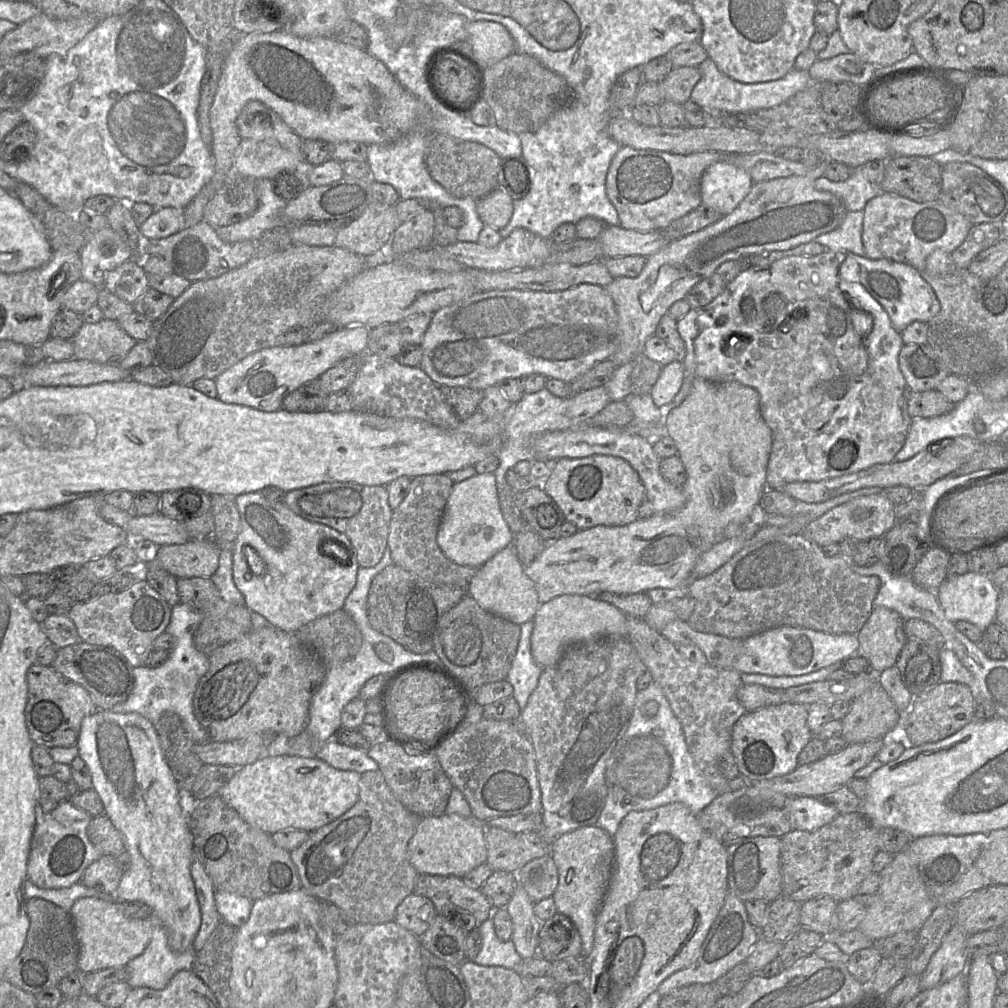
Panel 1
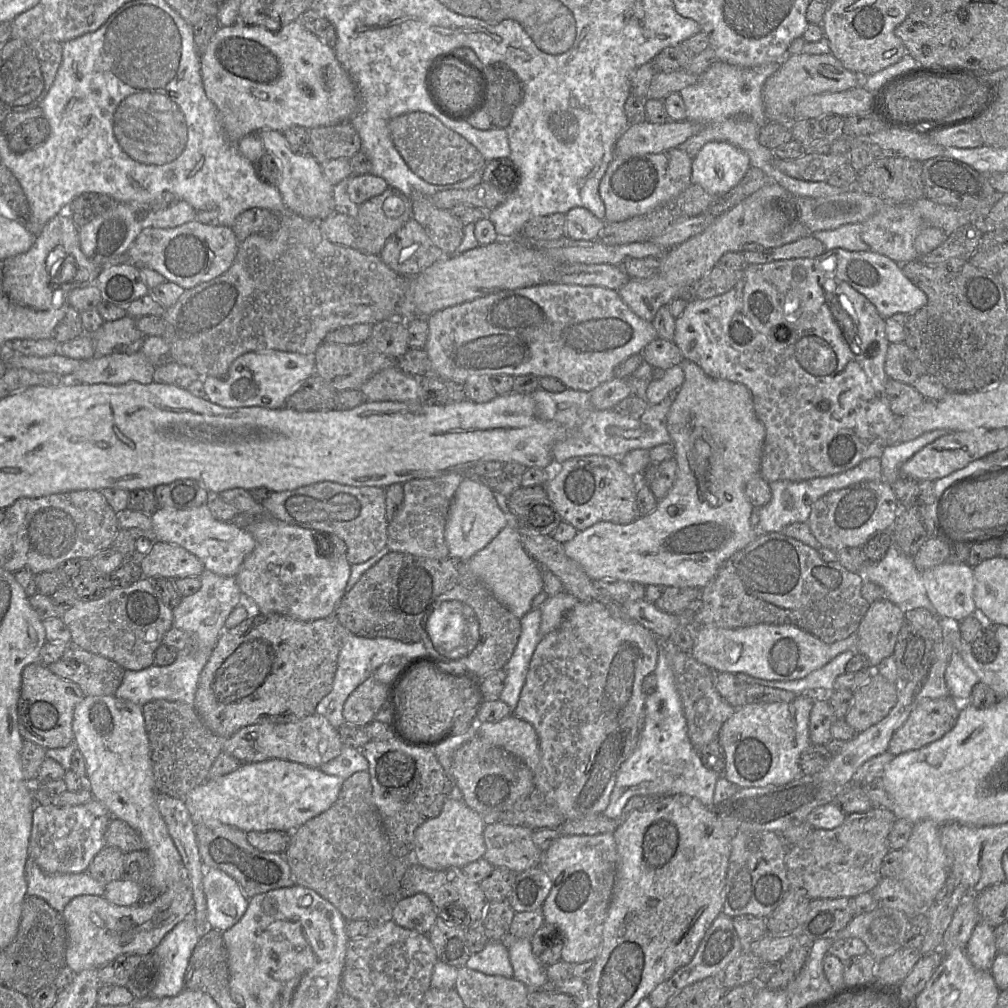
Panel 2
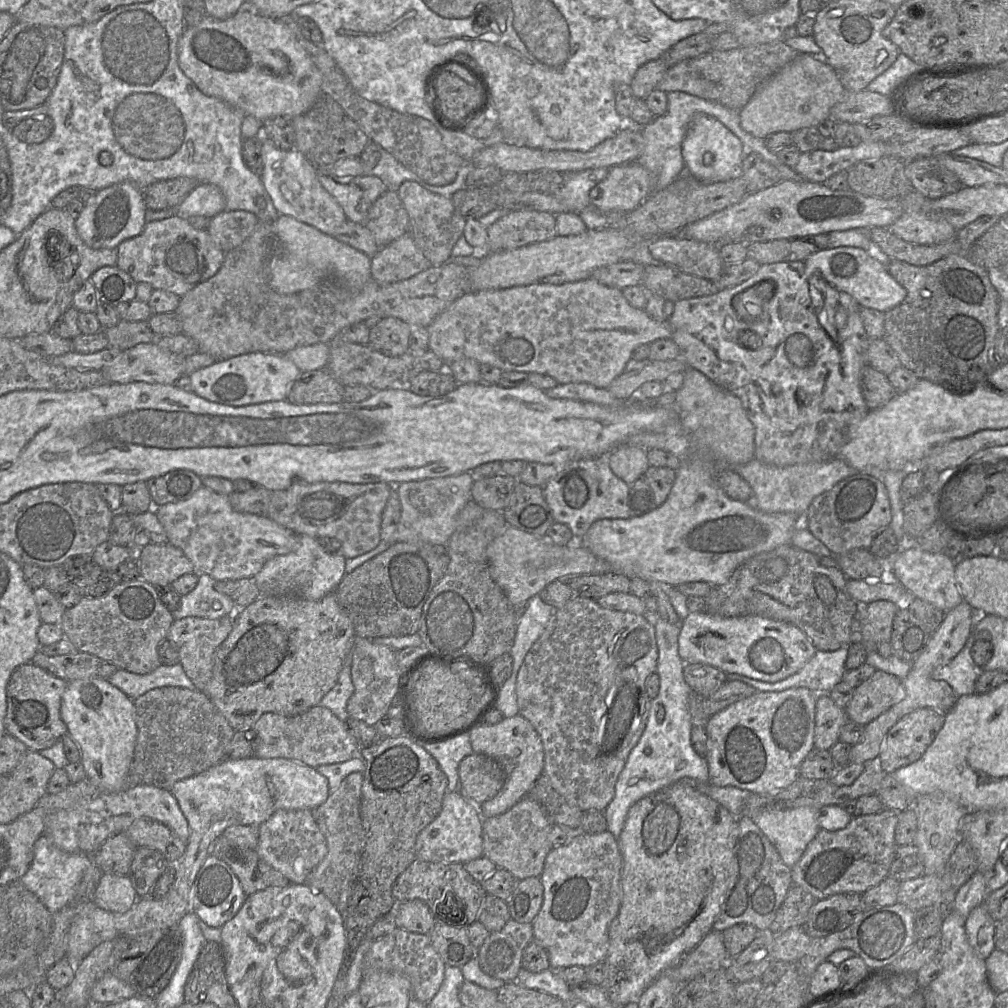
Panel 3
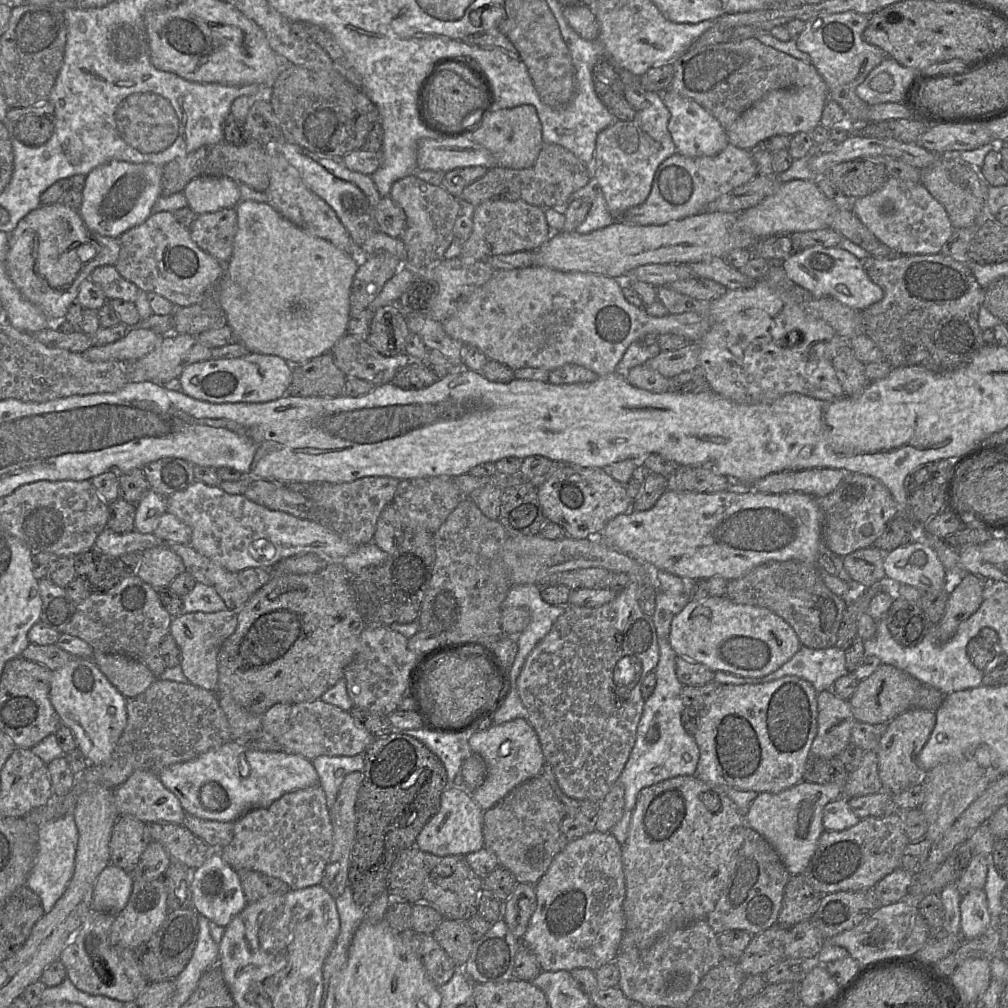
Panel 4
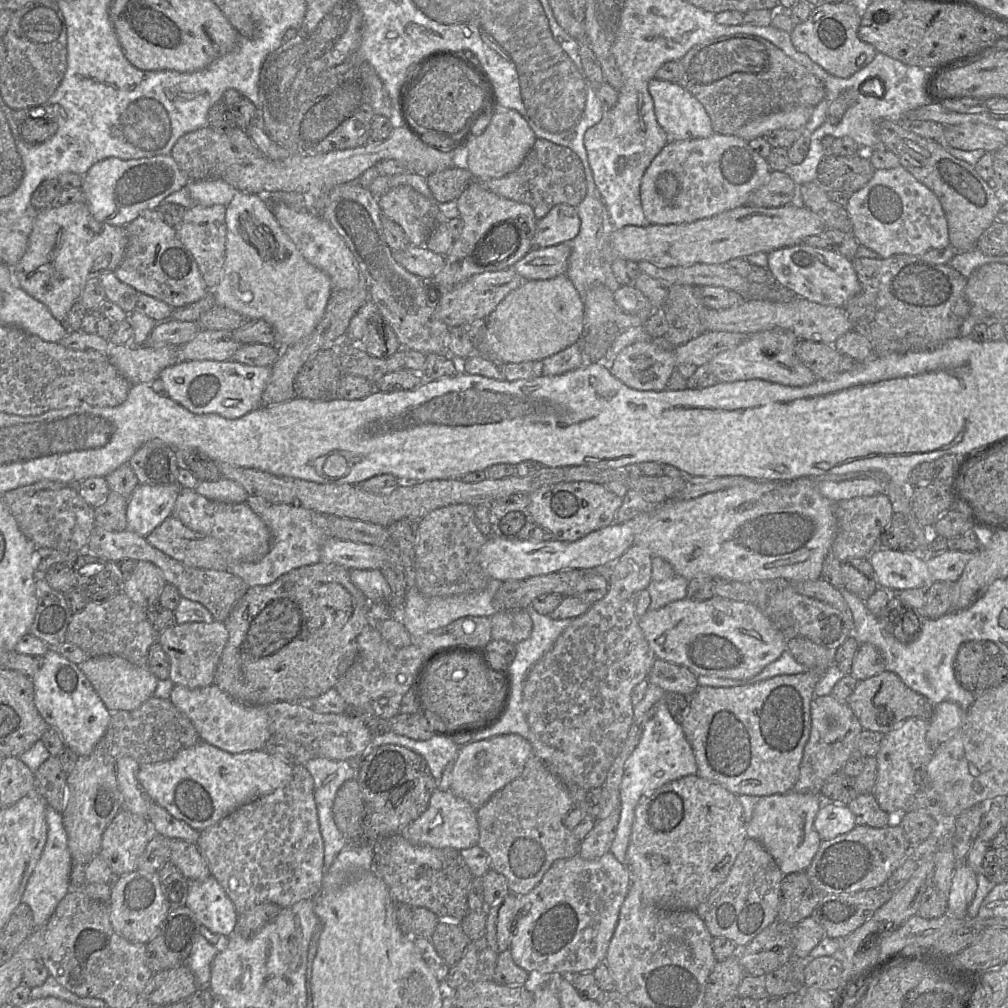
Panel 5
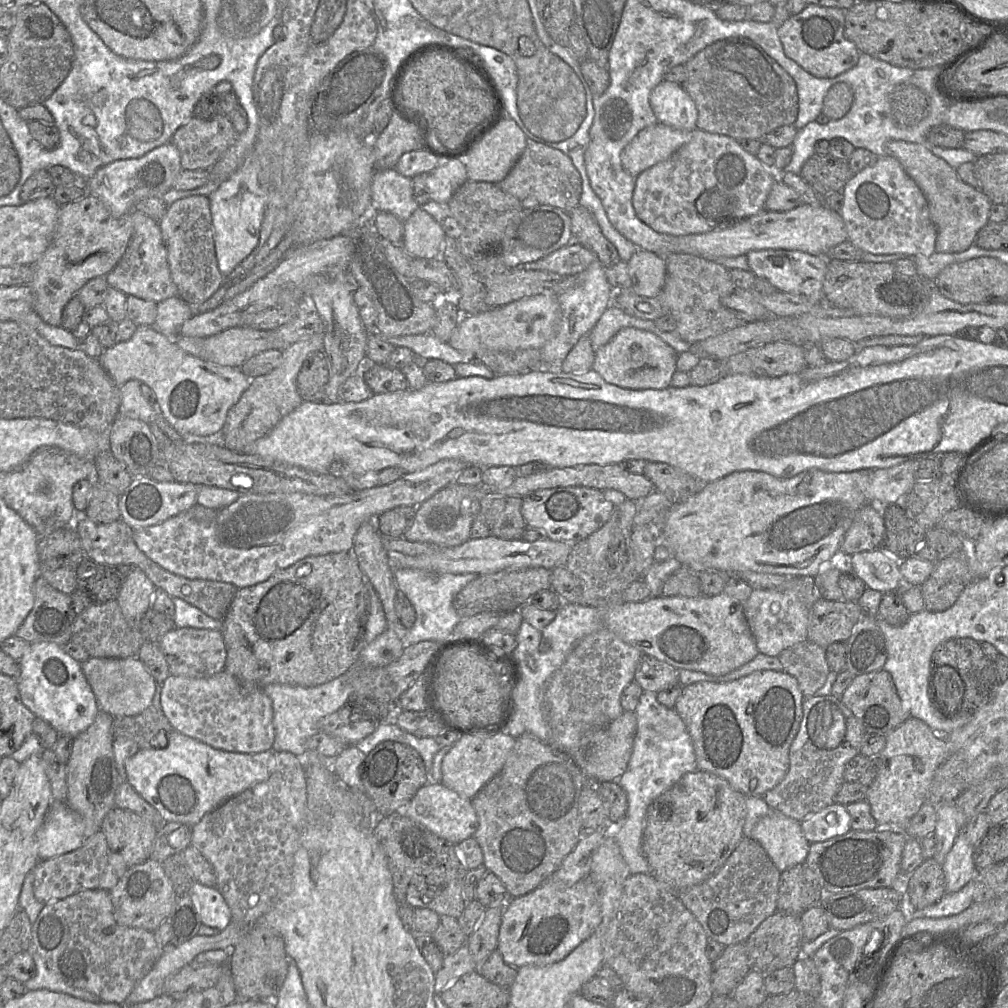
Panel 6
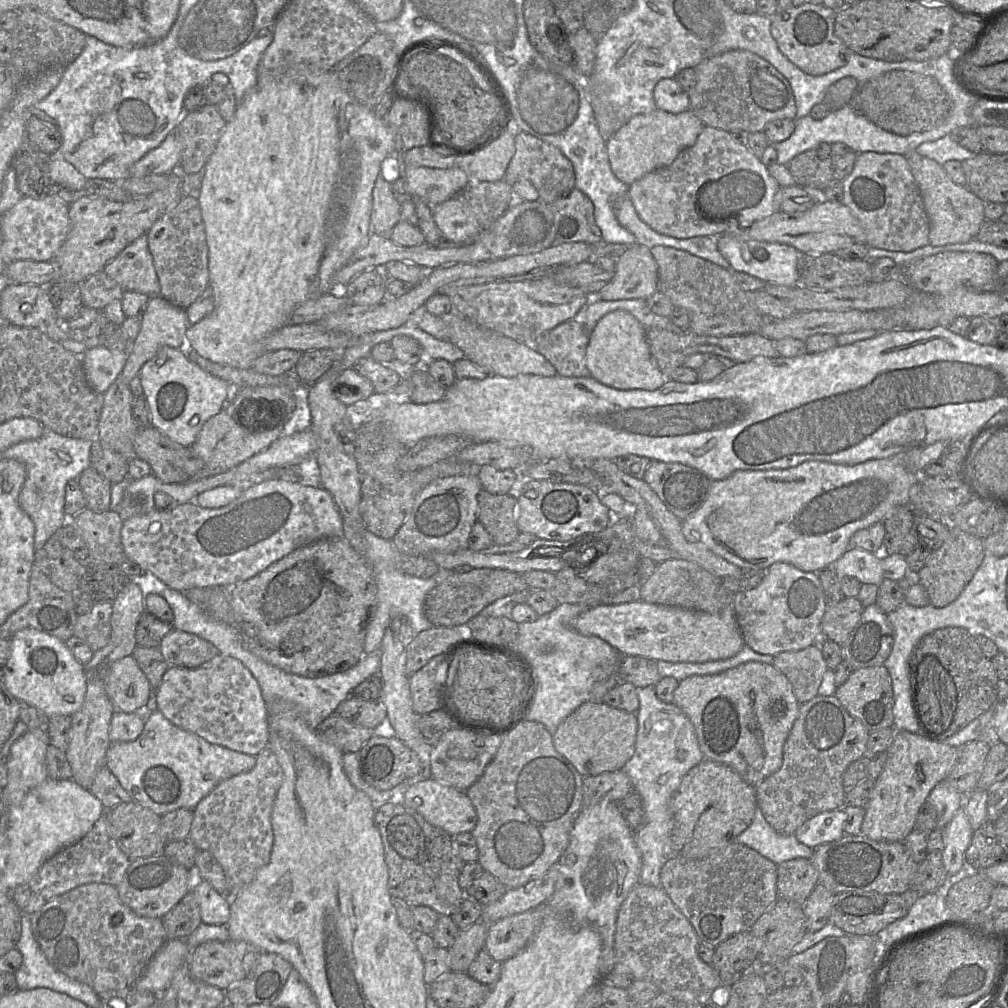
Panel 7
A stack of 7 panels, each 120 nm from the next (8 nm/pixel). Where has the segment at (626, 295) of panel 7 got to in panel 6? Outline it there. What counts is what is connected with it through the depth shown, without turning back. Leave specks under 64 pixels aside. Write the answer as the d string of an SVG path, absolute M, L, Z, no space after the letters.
M637 249L628 262L632 278L631 289L639 296L659 297L666 277L666 264L663 256Z

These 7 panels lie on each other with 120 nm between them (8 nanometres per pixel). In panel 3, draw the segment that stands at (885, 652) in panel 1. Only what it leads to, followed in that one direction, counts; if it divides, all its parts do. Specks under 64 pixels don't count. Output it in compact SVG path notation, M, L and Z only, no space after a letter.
M887 600L874 601L862 606L853 620L853 630L860 631L867 653L877 652L881 643L890 642L898 606Z

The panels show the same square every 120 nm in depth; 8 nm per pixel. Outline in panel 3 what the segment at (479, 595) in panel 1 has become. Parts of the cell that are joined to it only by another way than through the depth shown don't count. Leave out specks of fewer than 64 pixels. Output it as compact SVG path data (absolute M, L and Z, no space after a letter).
M512 526L496 537L487 548L487 559L490 573L511 604L525 608L528 600L551 582L567 576L606 574L612 572L607 562L595 556L580 542L560 546L546 537L539 537Z

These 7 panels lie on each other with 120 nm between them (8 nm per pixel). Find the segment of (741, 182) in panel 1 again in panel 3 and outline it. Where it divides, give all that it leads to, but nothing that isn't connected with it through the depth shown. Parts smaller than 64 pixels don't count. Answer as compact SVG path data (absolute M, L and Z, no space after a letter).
M695 116L687 128L682 143L685 172L702 182L724 182L741 175L741 165L747 153L741 140L717 119Z

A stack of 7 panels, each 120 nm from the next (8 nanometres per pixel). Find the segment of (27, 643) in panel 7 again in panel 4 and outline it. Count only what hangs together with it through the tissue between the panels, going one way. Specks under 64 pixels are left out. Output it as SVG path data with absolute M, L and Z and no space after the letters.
M73 658L63 667L52 671L49 697L61 720L61 726L72 731L77 748L89 764L100 765L107 762L127 723L127 699L109 682L91 659L82 658Z

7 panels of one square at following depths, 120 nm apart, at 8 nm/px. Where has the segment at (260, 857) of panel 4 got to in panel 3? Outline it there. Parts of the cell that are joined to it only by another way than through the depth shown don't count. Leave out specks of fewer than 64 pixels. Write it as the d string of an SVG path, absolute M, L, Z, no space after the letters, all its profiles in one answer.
M278 810L258 826L257 854L285 876L291 884L304 884L308 875L327 854L327 843L320 831L314 810Z

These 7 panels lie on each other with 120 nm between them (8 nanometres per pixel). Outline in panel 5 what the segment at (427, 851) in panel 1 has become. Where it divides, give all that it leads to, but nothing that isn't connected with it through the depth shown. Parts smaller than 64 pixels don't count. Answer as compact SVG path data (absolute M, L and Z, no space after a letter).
M437 789L431 796L427 810L401 832L411 843L432 848L452 848L457 851L478 844L480 831L477 810L450 791Z

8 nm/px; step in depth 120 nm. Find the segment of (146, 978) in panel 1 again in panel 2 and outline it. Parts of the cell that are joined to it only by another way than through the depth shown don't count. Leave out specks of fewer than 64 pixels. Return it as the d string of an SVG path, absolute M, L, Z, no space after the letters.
M192 917L176 924L164 936L151 952L158 959L159 977L150 997L172 997L185 989L186 969L199 938Z

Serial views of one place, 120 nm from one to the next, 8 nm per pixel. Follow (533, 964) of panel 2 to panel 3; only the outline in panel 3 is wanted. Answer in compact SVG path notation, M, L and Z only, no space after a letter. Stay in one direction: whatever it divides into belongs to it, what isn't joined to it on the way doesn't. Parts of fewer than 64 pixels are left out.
M521 968L516 982L526 988L556 996L567 1006L575 1002L571 993L571 987L560 976L558 971L546 969L539 973L533 973Z

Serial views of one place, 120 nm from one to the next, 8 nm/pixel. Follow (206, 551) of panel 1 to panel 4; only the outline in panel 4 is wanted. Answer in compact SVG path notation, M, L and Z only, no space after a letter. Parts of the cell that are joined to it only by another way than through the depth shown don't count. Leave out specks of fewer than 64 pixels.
M159 545L142 552L137 577L153 588L166 588L184 572L181 557L166 545Z

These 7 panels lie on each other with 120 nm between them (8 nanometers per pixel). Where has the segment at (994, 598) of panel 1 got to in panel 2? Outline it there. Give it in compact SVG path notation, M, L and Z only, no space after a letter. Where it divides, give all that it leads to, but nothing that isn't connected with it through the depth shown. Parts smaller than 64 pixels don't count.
M949 562L921 572L927 596L937 615L948 622L961 622L978 614L974 597L973 568Z

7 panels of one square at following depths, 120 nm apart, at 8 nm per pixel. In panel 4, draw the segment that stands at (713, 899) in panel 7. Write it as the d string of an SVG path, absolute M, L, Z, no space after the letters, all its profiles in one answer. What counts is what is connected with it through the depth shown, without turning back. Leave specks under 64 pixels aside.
M747 828L743 844L738 852L734 871L706 922L716 935L729 930L746 931L755 936L776 924L782 906L784 889L790 874L775 849L752 828Z

